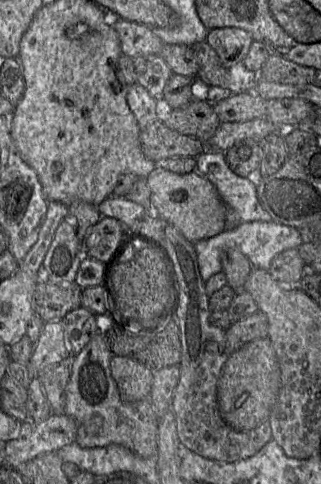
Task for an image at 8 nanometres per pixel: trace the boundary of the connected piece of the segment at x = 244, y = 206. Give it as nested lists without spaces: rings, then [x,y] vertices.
[[[204,151],[196,157],[194,171],[215,186],[225,206],[235,212],[241,223],[272,221],[258,200],[255,179],[236,175],[227,164],[224,151]]]

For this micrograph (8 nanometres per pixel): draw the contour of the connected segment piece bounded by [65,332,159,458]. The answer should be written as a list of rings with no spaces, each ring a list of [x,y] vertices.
[[[102,332],[94,335],[77,355],[71,357],[65,414],[76,421],[75,442],[82,448],[117,444],[142,458],[157,458],[159,418],[149,399],[137,402],[121,399],[110,371],[112,356]]]

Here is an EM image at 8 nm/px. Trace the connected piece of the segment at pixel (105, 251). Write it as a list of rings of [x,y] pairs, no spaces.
[[[102,217],[87,233],[84,246],[89,257],[104,263],[115,249],[125,227],[115,218]]]

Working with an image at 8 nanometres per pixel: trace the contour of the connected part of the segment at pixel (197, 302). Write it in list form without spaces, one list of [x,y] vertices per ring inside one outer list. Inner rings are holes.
[[[167,223],[164,238],[156,240],[169,258],[179,284],[178,308],[175,321],[180,332],[180,378],[172,400],[176,431],[181,444],[205,458],[237,462],[259,452],[270,440],[269,421],[249,431],[237,431],[221,417],[217,402],[217,382],[223,365],[231,355],[227,352],[226,331],[210,322],[209,295],[206,292],[194,244],[172,224]]]

